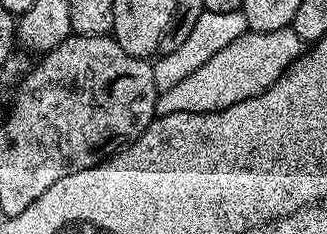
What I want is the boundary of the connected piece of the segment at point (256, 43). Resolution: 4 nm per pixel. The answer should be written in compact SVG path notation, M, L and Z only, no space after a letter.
M248 30L219 53L214 53L209 61L193 70L189 77L162 92L155 103L156 116L167 115L171 111L224 111L229 105L260 95L283 76L284 71L304 50L303 40L293 30Z

